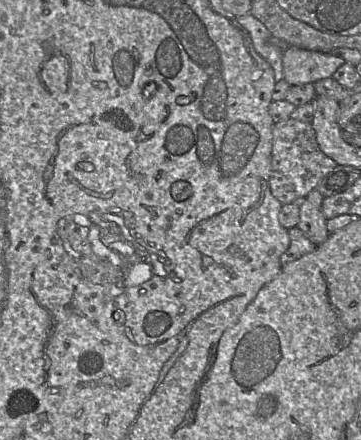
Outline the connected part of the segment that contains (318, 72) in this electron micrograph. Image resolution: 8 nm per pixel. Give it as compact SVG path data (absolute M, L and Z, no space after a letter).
M289 46L283 51L283 79L291 86L315 83L332 77L345 62L329 53Z

